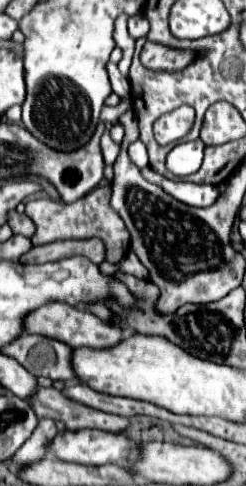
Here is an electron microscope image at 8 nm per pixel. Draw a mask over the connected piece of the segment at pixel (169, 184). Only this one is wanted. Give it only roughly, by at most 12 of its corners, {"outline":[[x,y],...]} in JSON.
{"outline":[[149,166],[141,169],[147,181],[191,207],[209,207],[219,187],[179,183]]}

